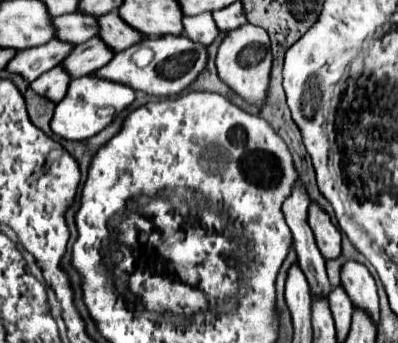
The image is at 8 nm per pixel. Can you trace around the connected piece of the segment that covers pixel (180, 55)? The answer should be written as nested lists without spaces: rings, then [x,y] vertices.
[[[185,36],[145,38],[139,46],[147,46],[151,50],[155,50],[155,60],[147,68],[139,68],[131,60],[131,56],[135,54],[135,48],[137,48],[137,46],[131,46],[123,52],[117,52],[115,58],[107,66],[103,66],[101,70],[95,72],[95,76],[107,78],[111,82],[127,84],[133,90],[141,90],[151,96],[175,96],[175,94],[181,94],[185,88],[189,88],[199,78],[199,74],[207,66],[207,58],[209,58],[207,46],[199,46],[199,42],[191,42],[191,38],[185,38]]]

